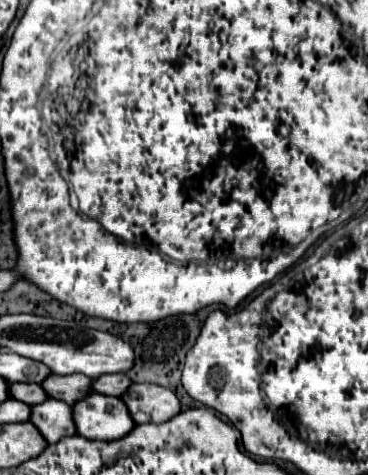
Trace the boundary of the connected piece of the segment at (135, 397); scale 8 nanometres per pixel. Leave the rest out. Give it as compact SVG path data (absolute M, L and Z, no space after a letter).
M132 383L120 399L126 403L134 423L160 423L180 411L176 393L152 383Z

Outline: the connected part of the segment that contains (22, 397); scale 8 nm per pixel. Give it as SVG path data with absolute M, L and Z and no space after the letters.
M10 383L10 397L26 403L26 405L36 405L44 401L48 395L40 385L28 385L28 383Z

